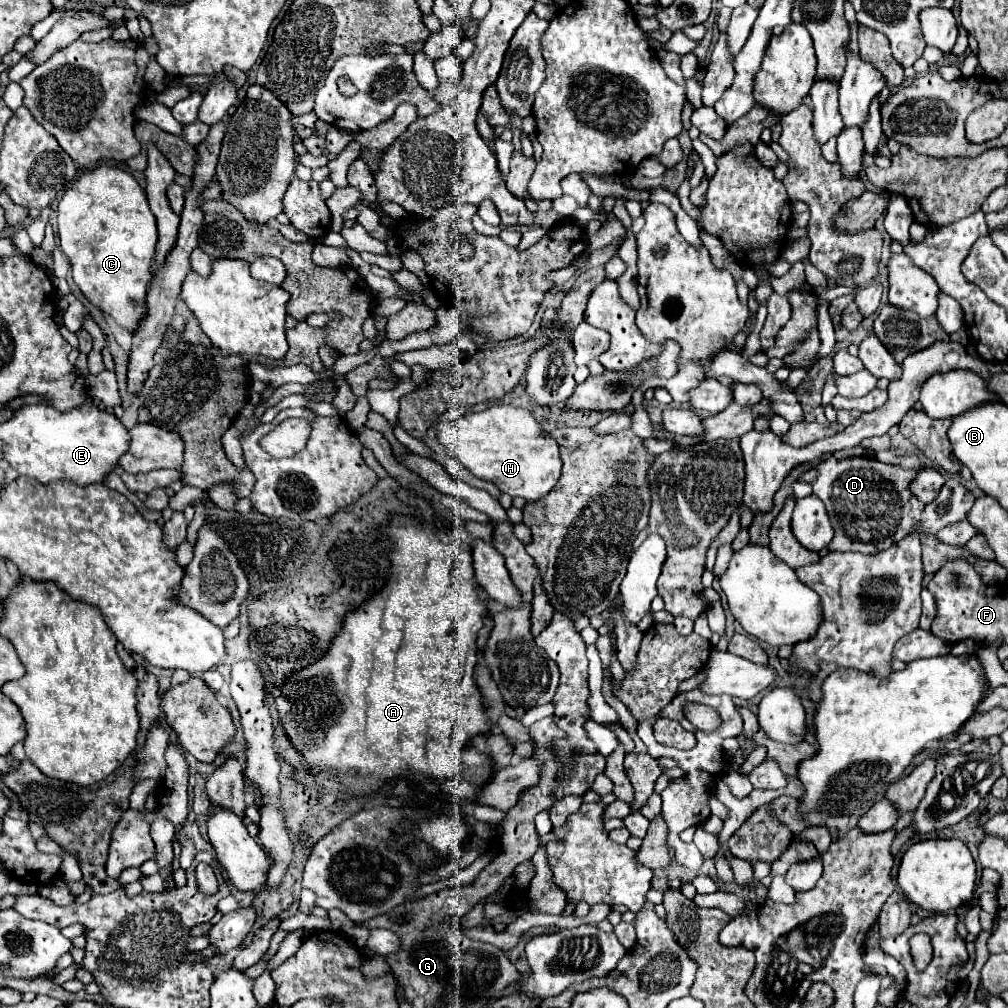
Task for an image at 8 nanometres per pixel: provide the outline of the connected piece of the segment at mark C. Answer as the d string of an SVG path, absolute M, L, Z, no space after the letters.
M97 167L81 175L63 195L59 203L59 241L63 253L69 257L73 281L81 293L103 313L113 317L123 329L135 333L139 319L145 319L147 313L147 285L153 279L151 265L155 261L155 243L157 243L157 225L149 209L147 197L139 183L119 167Z

